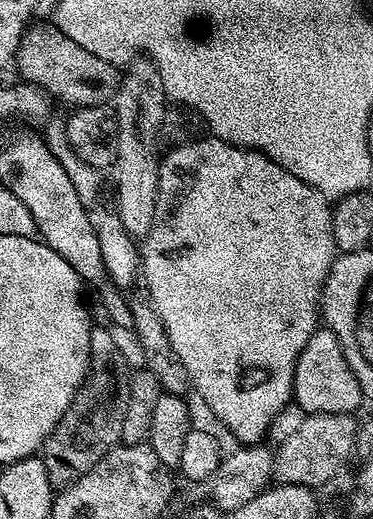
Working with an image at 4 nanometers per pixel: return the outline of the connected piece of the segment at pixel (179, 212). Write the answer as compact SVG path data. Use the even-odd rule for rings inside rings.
M201 137L190 143L181 143L169 151L172 152L159 160L153 227L142 240L142 283L148 288L154 309L158 309L158 317L162 317L162 325L166 325L170 345L174 345L174 353L178 353L178 357L182 357L182 365L186 365L191 390L197 391L204 398L204 403L212 410L213 417L237 439L237 444L256 445L271 429L272 422L280 415L280 410L287 403L293 402L292 386L296 362L302 349L306 349L306 341L310 341L322 319L320 292L324 289L328 270L338 254L332 232L333 208L322 192L306 185L306 181L294 177L294 173L282 169L260 151L250 151L231 143L223 143L215 137Z

